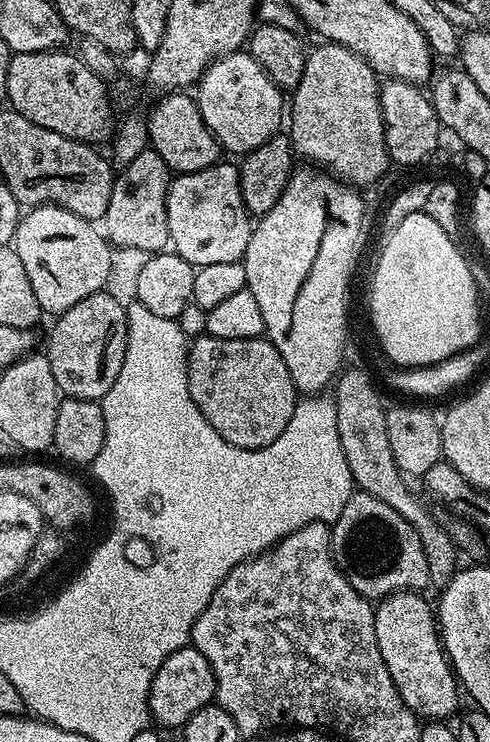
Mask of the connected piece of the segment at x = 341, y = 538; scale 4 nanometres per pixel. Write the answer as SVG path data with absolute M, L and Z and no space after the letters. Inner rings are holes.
M353 491L342 514L337 518L335 524L331 525L331 530L332 559L344 570L348 570L352 564L350 579L360 593L383 598L391 596L393 592L424 590L420 588L429 587L426 554L422 554L422 542L418 538L414 526L410 526L410 522L406 522L406 518L402 518L402 514L398 514L398 510L386 506L386 502L374 498L369 492Z

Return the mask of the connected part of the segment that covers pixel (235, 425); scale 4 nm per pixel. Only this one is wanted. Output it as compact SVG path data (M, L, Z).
M207 334L195 337L188 348L188 389L190 398L202 410L202 414L222 434L230 446L238 446L246 450L265 448L274 439L272 428L272 384L268 380L260 380L260 364L264 368L274 364L274 349L271 344L250 338L214 338Z

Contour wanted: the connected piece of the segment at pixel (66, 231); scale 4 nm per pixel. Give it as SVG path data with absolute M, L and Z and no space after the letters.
M57 204L29 207L16 226L14 247L18 258L22 258L26 278L30 278L34 298L38 298L38 306L44 314L65 312L82 302L82 298L90 298L90 294L107 285L104 283L112 272L113 249L105 233L93 221L59 208Z

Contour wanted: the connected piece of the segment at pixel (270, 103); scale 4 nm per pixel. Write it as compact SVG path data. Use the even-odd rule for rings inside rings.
M244 50L231 52L229 56L221 56L220 59L215 60L200 77L198 87L194 92L194 99L200 108L202 118L208 129L216 135L216 141L220 143L221 149L225 153L240 152L239 154L254 151L278 132L281 127L279 126L280 111L283 108L285 111L286 108L285 101L283 104L280 96L282 96L281 89L277 88L276 83L268 77L266 70L258 66L255 58Z

